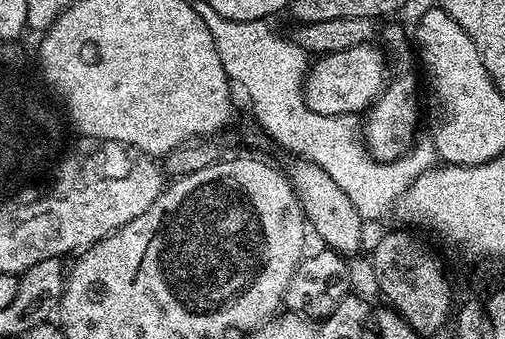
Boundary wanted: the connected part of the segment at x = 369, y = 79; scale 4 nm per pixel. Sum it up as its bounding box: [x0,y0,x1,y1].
[302,43,388,115]

